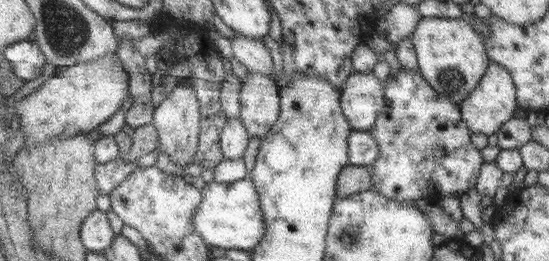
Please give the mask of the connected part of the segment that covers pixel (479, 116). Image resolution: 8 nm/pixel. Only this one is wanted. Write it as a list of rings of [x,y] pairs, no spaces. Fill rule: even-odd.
[[[490,61],[477,87],[459,103],[458,107],[462,122],[465,122],[470,133],[483,133],[486,136],[497,133],[501,125],[512,119],[513,112],[518,109],[511,75],[501,65]]]

